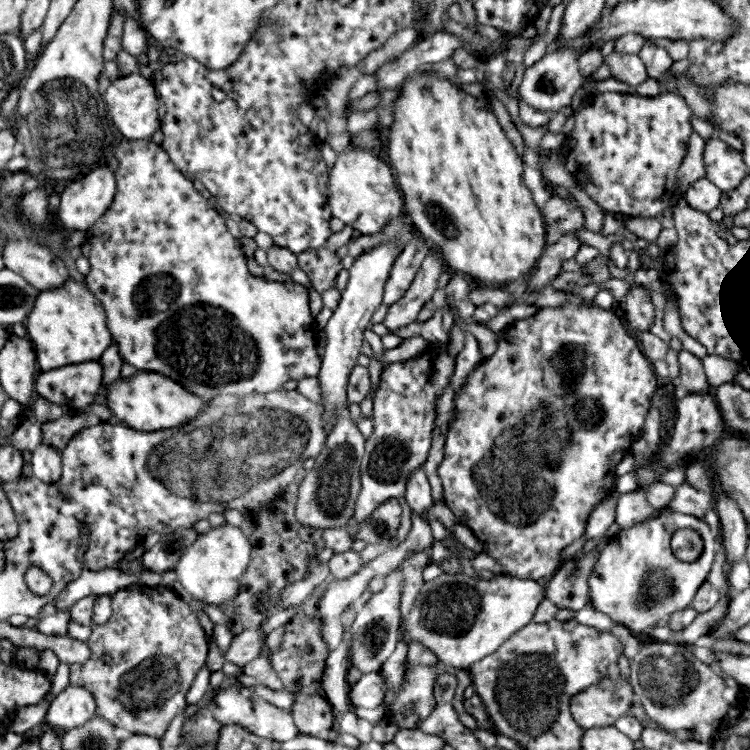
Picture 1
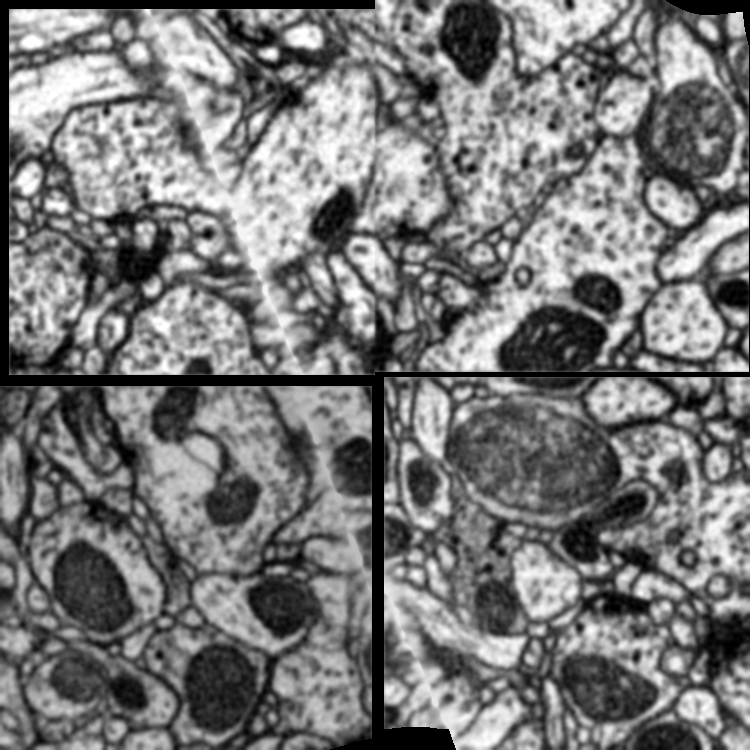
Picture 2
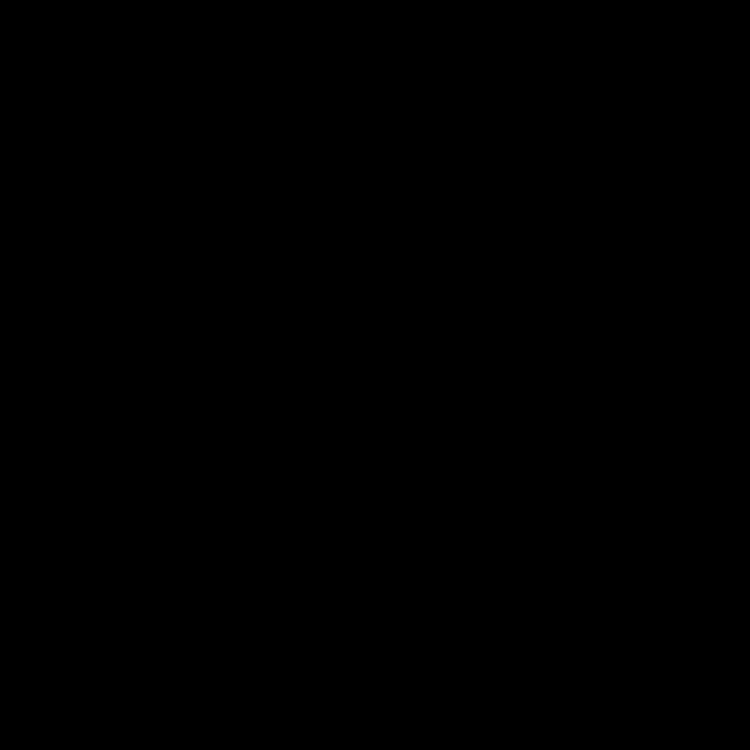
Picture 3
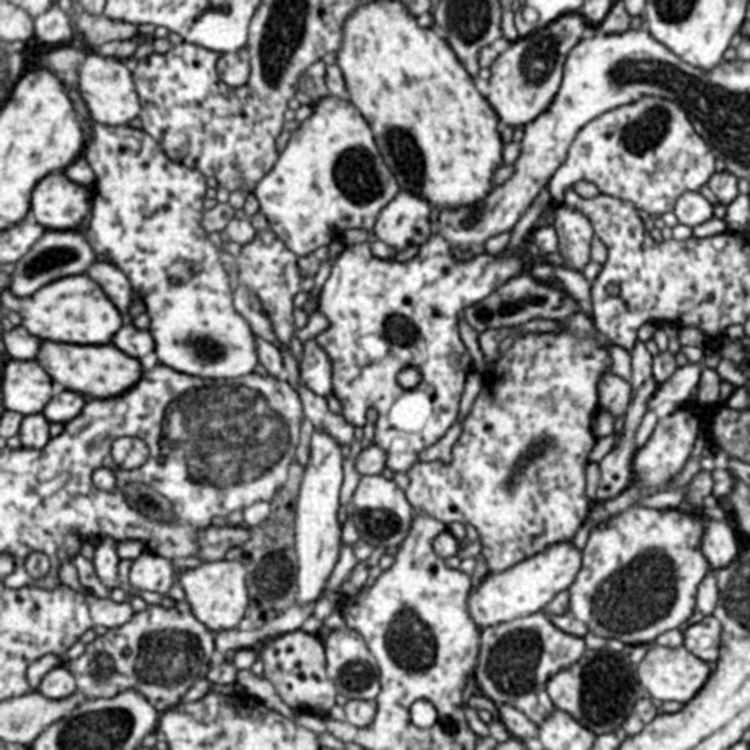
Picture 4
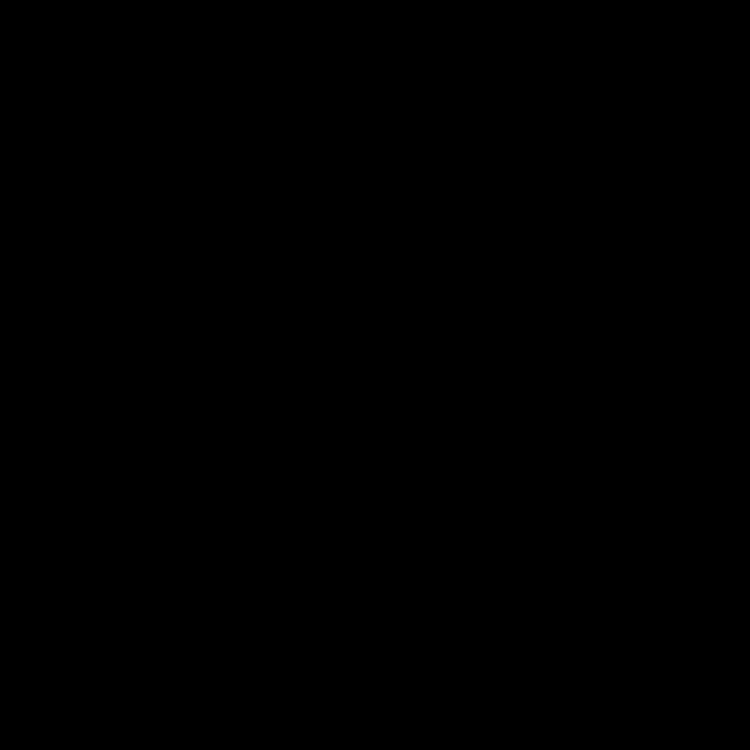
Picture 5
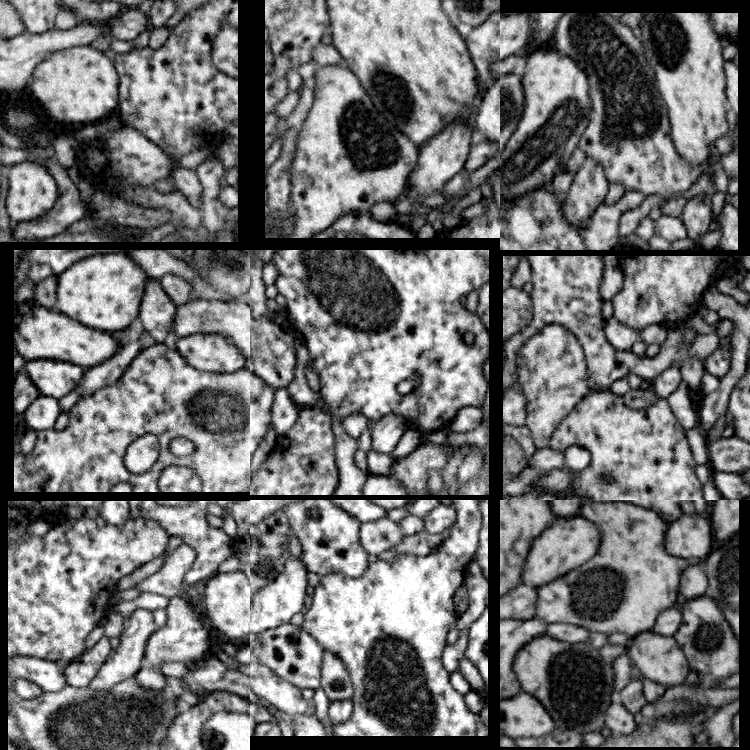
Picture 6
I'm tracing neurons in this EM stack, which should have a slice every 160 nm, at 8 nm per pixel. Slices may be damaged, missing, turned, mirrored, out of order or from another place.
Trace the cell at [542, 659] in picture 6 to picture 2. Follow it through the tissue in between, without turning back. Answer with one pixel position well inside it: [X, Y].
[135, 695]

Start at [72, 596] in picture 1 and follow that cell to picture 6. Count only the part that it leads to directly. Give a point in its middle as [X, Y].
[169, 582]

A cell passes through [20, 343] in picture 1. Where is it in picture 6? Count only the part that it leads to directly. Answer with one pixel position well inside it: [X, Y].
[56, 380]

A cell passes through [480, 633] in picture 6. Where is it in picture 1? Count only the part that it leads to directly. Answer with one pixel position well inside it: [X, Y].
[525, 688]

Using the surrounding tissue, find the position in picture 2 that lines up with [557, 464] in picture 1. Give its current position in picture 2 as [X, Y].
[186, 468]

